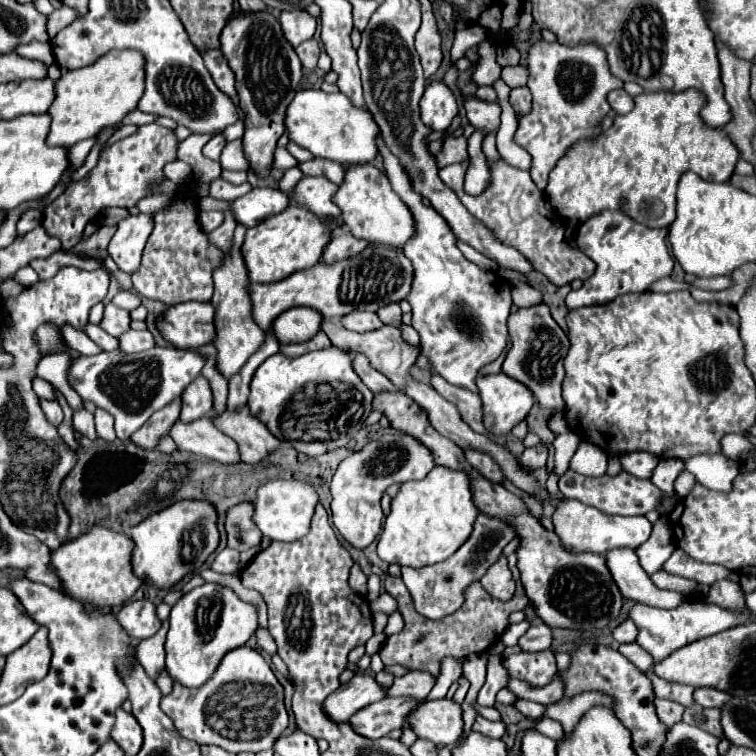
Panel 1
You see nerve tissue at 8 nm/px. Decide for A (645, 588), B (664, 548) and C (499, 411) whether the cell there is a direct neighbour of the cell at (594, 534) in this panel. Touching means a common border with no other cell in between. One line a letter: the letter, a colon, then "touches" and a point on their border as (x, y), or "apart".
A: touches (618, 547)
B: touches (647, 538)
C: apart

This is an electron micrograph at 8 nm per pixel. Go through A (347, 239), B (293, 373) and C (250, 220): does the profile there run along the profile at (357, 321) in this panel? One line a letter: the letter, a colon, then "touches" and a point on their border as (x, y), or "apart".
A: apart
B: apart
C: apart

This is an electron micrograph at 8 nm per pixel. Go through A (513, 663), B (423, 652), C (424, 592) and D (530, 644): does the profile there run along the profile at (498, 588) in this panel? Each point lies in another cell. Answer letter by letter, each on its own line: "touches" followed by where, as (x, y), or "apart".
A: apart
B: touches (512, 578)
C: touches (489, 566)
D: apart

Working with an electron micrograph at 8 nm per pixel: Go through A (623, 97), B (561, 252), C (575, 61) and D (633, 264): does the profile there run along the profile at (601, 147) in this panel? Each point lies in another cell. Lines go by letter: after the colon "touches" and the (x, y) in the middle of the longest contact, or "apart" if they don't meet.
A: touches (630, 109)
B: touches (553, 210)
C: touches (565, 154)
D: touches (624, 216)

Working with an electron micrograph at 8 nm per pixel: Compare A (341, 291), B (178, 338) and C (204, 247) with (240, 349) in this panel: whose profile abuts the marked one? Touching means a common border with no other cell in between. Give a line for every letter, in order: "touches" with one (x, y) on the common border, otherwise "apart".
A: touches (252, 309)
B: touches (214, 320)
C: touches (212, 277)

